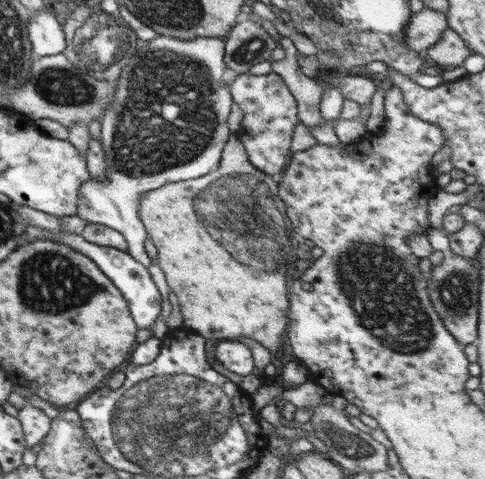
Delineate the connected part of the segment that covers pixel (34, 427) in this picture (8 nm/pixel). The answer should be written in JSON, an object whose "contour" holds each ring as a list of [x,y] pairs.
{"contour":[[[29,402],[19,410],[18,420],[20,420],[23,429],[26,448],[38,445],[51,431],[52,418]]]}

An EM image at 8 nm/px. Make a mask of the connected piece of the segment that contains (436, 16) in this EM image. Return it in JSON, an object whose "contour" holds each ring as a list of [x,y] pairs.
{"contour":[[[428,8],[410,14],[408,25],[404,27],[407,45],[417,53],[426,52],[427,48],[436,44],[442,33],[449,28],[446,16],[442,12],[434,12]]]}

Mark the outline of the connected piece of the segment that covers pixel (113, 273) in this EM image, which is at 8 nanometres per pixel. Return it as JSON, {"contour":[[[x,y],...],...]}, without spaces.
{"contour":[[[28,226],[26,231],[21,234],[21,238],[29,242],[32,239],[54,241],[57,243],[63,242],[66,246],[73,248],[76,252],[80,252],[91,258],[94,264],[114,283],[114,286],[120,290],[123,297],[127,300],[128,308],[134,322],[139,329],[150,329],[156,318],[160,314],[162,308],[162,294],[158,291],[156,284],[152,281],[147,267],[140,264],[131,254],[114,247],[97,245],[87,240],[81,234],[72,234],[68,232],[48,232],[36,226]]]}

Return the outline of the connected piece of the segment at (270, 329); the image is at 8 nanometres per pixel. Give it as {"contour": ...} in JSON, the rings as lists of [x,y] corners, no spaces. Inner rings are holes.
{"contour":[[[208,174],[195,179],[166,183],[160,186],[160,188],[145,192],[141,196],[139,218],[145,226],[150,240],[152,240],[154,246],[157,248],[158,265],[165,274],[168,286],[178,298],[184,326],[190,328],[192,332],[203,336],[205,339],[240,340],[240,338],[246,337],[260,343],[264,348],[270,350],[270,352],[282,352],[284,346],[287,344],[285,332],[288,324],[287,312],[289,311],[290,295],[290,292],[286,290],[286,282],[288,282],[286,278],[290,278],[289,273],[290,268],[293,266],[293,258],[306,261],[308,256],[298,254],[298,246],[296,246],[296,244],[292,245],[293,240],[289,239],[290,231],[288,230],[288,221],[290,221],[290,218],[288,217],[288,213],[286,213],[284,201],[272,200],[272,194],[270,194],[270,190],[264,186],[264,182],[262,182],[262,186],[258,186],[258,184],[260,184],[260,180],[258,180],[254,174],[230,174],[230,176],[218,178],[218,180],[214,178],[210,186],[208,186]],[[224,248],[228,248],[228,252],[240,252],[240,256],[236,256],[236,260],[244,260],[244,264],[249,264],[258,271],[268,272],[254,272],[250,266],[244,266],[244,264],[236,262]]]}

